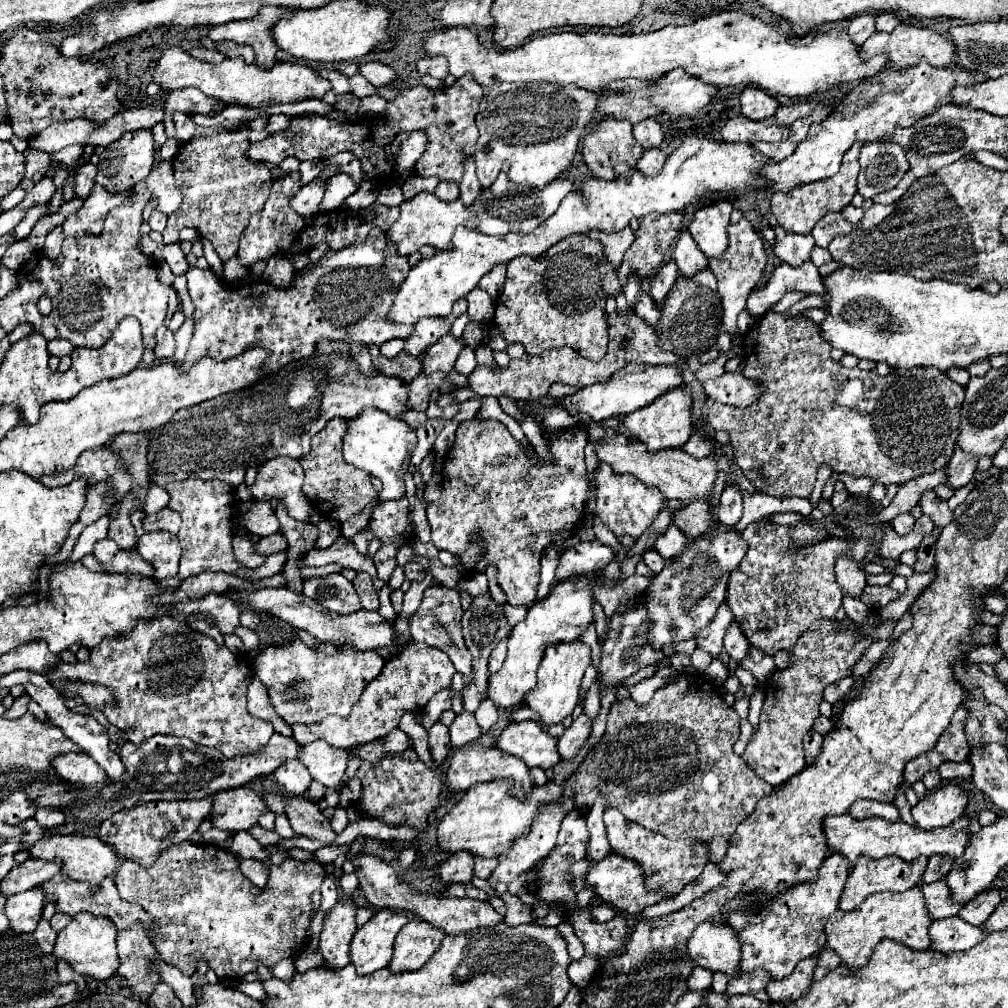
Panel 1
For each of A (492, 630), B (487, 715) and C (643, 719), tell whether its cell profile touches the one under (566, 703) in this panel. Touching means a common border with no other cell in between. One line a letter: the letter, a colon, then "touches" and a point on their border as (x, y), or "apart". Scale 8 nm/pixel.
A: apart
B: apart
C: apart

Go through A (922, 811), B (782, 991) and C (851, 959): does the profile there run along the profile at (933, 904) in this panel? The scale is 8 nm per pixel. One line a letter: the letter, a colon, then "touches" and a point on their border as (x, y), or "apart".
A: apart
B: apart
C: touches (924, 903)

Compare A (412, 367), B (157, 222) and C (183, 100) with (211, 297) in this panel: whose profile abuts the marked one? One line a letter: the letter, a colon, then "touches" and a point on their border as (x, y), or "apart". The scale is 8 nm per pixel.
A: touches (374, 344)
B: apart
C: apart

